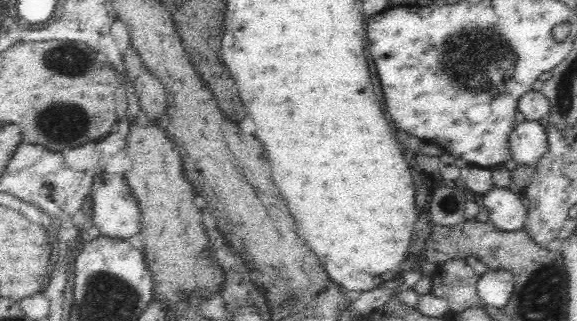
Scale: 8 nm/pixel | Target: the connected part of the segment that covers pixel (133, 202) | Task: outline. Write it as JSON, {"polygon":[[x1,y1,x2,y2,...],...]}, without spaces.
{"polygon":[[99,168,99,171,93,176,90,196,93,202,91,222,97,227,99,234,109,238,120,238,121,240,137,239,141,231,140,208,137,199,130,191,125,176,105,174]]}

